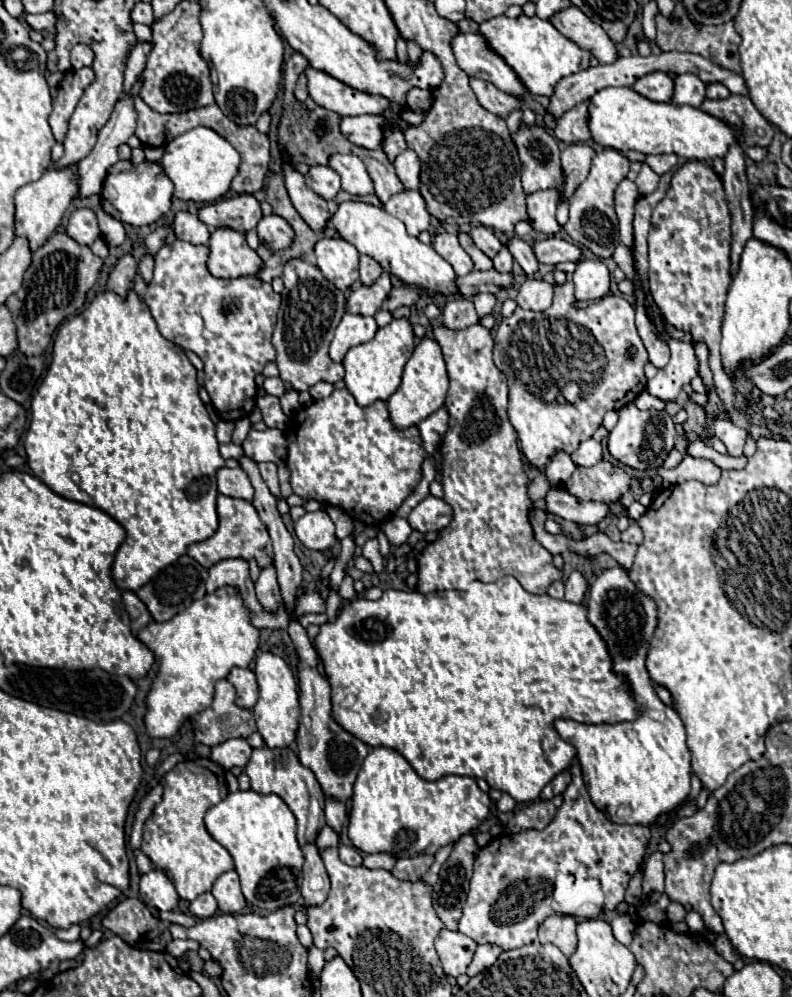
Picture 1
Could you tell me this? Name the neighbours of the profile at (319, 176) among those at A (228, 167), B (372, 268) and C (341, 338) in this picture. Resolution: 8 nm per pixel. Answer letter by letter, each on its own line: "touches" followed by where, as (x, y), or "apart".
A: apart
B: apart
C: apart

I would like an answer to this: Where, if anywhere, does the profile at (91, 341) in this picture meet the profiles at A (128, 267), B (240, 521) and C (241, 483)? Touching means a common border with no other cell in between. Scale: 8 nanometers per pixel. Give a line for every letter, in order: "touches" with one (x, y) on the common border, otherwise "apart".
A: touches (118, 294)
B: touches (214, 531)
C: touches (216, 479)

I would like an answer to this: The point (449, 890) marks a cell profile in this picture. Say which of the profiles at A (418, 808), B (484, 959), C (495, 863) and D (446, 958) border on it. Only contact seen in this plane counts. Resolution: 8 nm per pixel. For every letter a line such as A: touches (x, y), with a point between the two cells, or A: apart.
A: touches (461, 836)
B: apart
C: touches (468, 889)
D: touches (450, 929)

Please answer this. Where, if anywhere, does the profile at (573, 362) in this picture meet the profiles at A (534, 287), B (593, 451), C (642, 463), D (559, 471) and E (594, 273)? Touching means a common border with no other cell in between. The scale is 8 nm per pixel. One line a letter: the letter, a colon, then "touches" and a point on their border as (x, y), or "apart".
A: touches (539, 311)
B: touches (579, 444)
C: touches (625, 404)
D: touches (554, 455)
E: touches (573, 291)

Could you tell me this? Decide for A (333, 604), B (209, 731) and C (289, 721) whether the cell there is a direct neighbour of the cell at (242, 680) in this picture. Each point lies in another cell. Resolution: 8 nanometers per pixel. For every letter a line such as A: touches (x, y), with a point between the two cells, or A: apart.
A: apart
B: touches (235, 695)
C: touches (257, 689)

